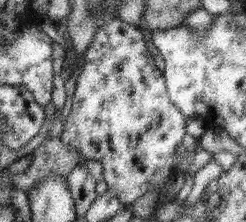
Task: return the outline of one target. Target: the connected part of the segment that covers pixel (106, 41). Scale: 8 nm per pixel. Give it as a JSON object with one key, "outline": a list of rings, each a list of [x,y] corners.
{"outline":[[[119,17],[108,19],[94,32],[85,55],[76,90],[71,97],[71,108],[63,125],[61,142],[75,147],[82,160],[101,161],[104,169],[102,179],[108,185],[107,191],[116,195],[123,206],[128,206],[149,191],[161,189],[175,175],[175,153],[186,137],[188,119],[169,98],[164,76],[154,64],[139,26]]]}

